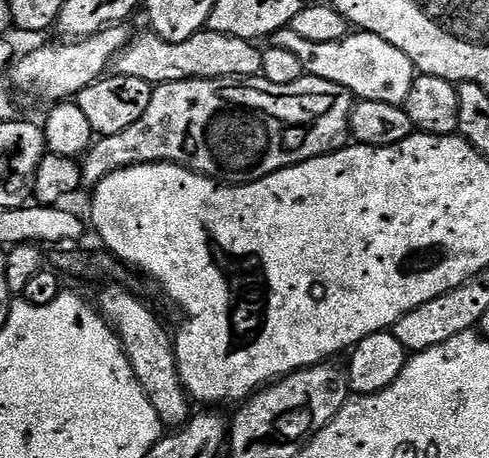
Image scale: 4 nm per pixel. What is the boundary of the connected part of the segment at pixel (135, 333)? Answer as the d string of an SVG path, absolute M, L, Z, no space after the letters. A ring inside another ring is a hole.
M116 284L104 287L95 305L102 318L113 327L125 349L125 354L131 360L131 368L143 388L147 392L147 400L151 400L151 408L159 416L162 424L169 428L180 428L191 417L191 399L181 383L177 367L177 347L174 335L157 319L157 314L138 295Z

